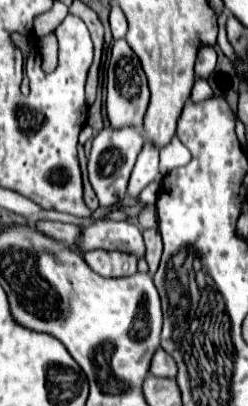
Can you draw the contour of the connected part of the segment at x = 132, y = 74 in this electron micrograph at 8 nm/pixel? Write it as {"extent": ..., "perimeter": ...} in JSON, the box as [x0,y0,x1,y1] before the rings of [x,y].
{"extent":[106,40,150,130],"perimeter":[[[116,40],[112,46],[112,56],[108,64],[108,96],[106,96],[106,116],[108,124],[114,130],[134,126],[142,130],[142,118],[148,108],[150,90],[146,84],[144,70],[140,66],[138,56],[132,52],[132,48],[126,44],[126,40]]]}

